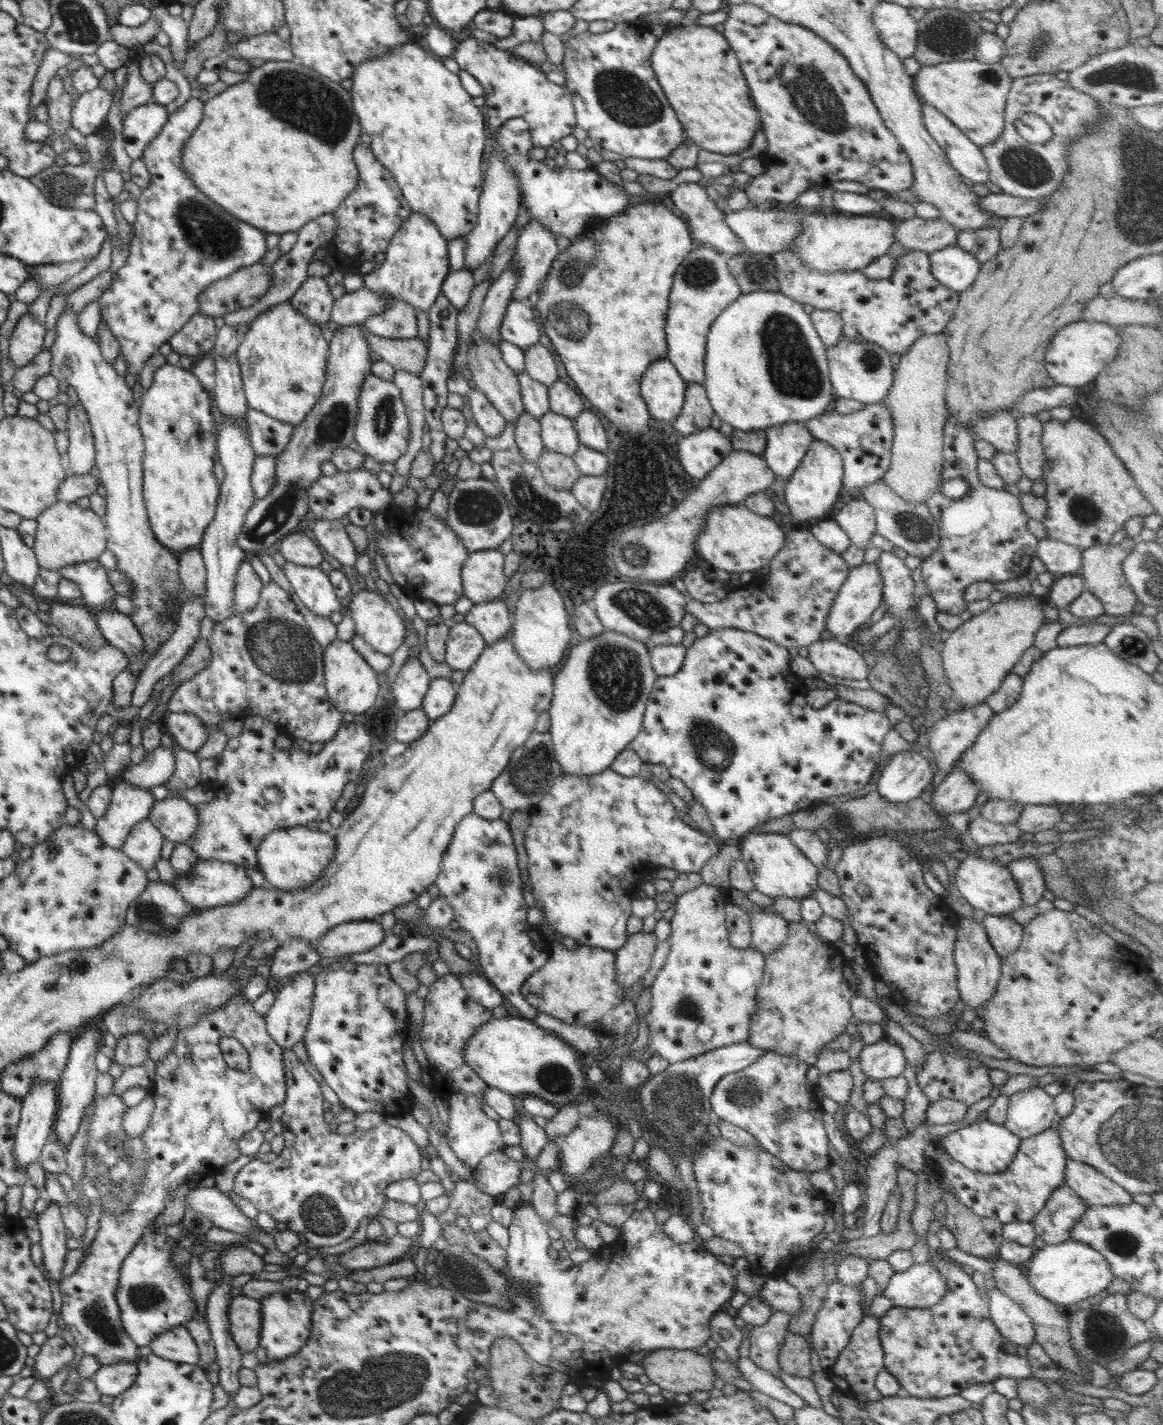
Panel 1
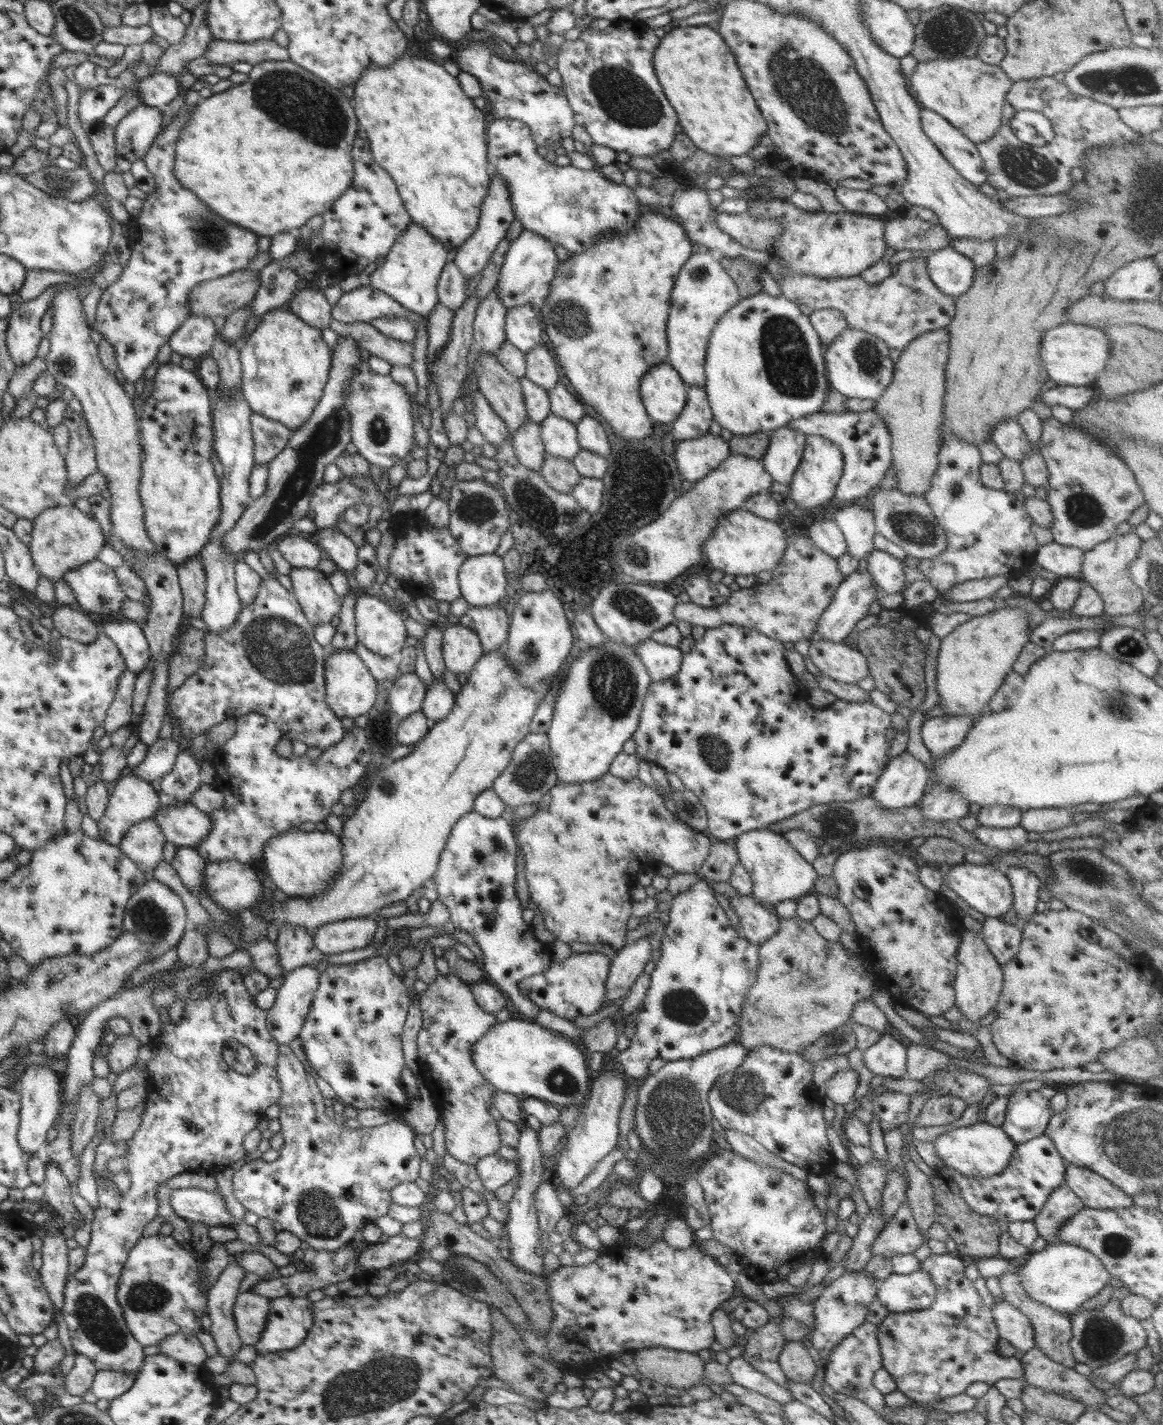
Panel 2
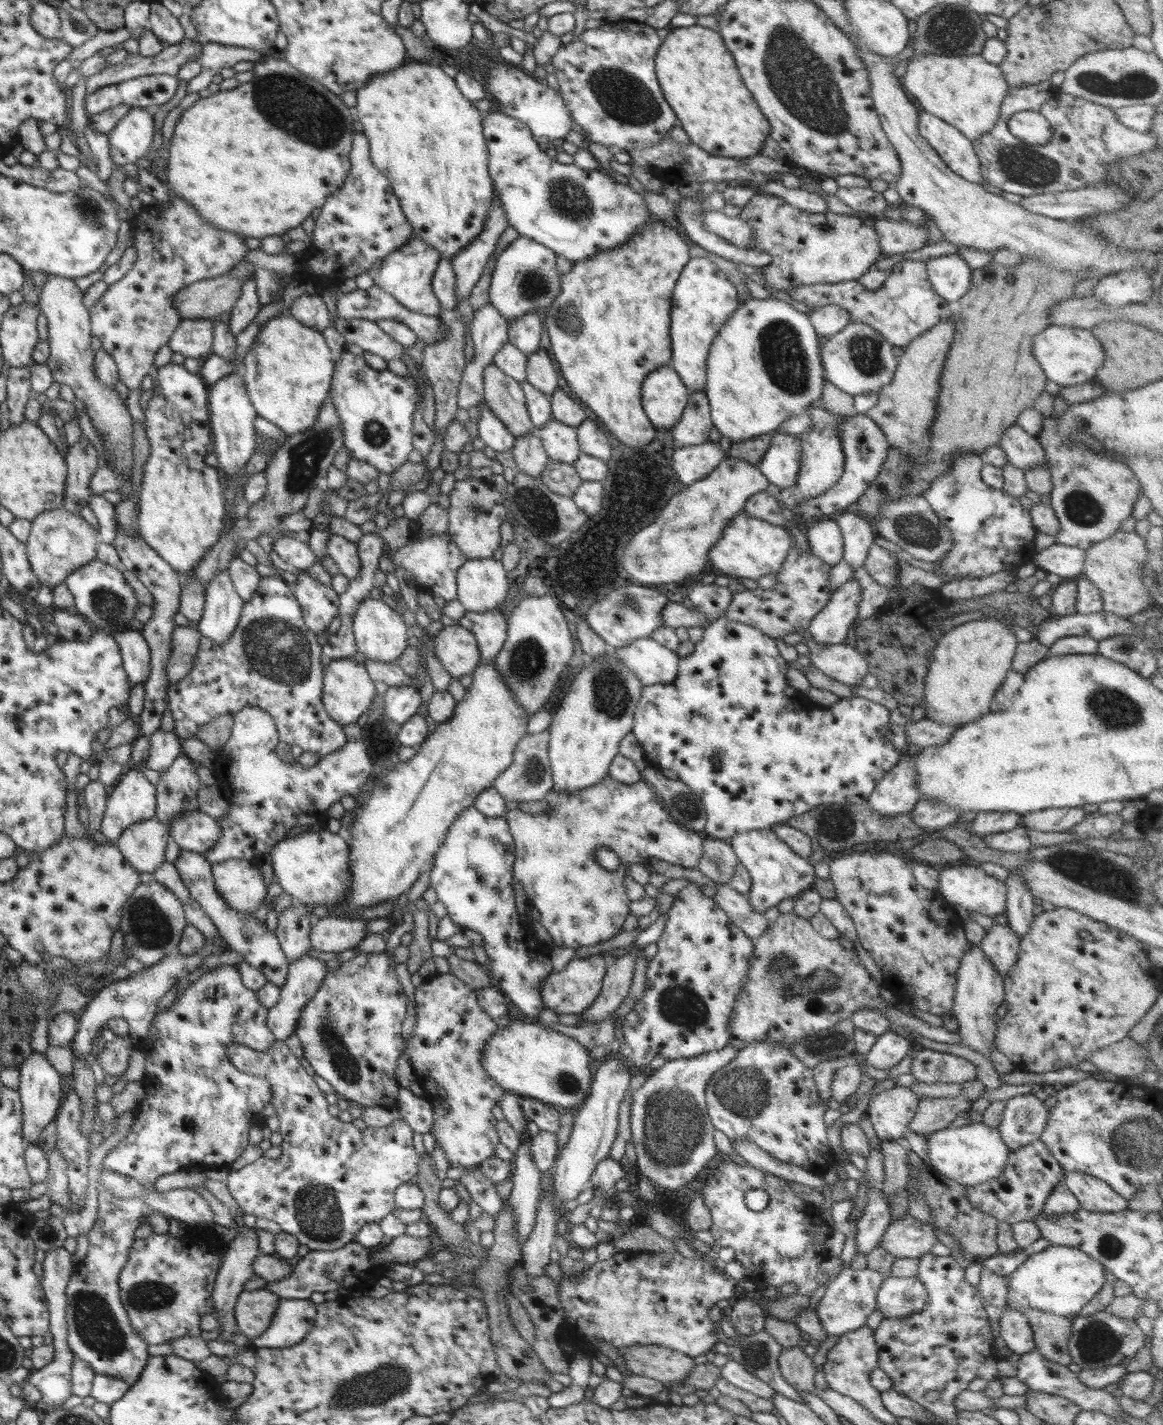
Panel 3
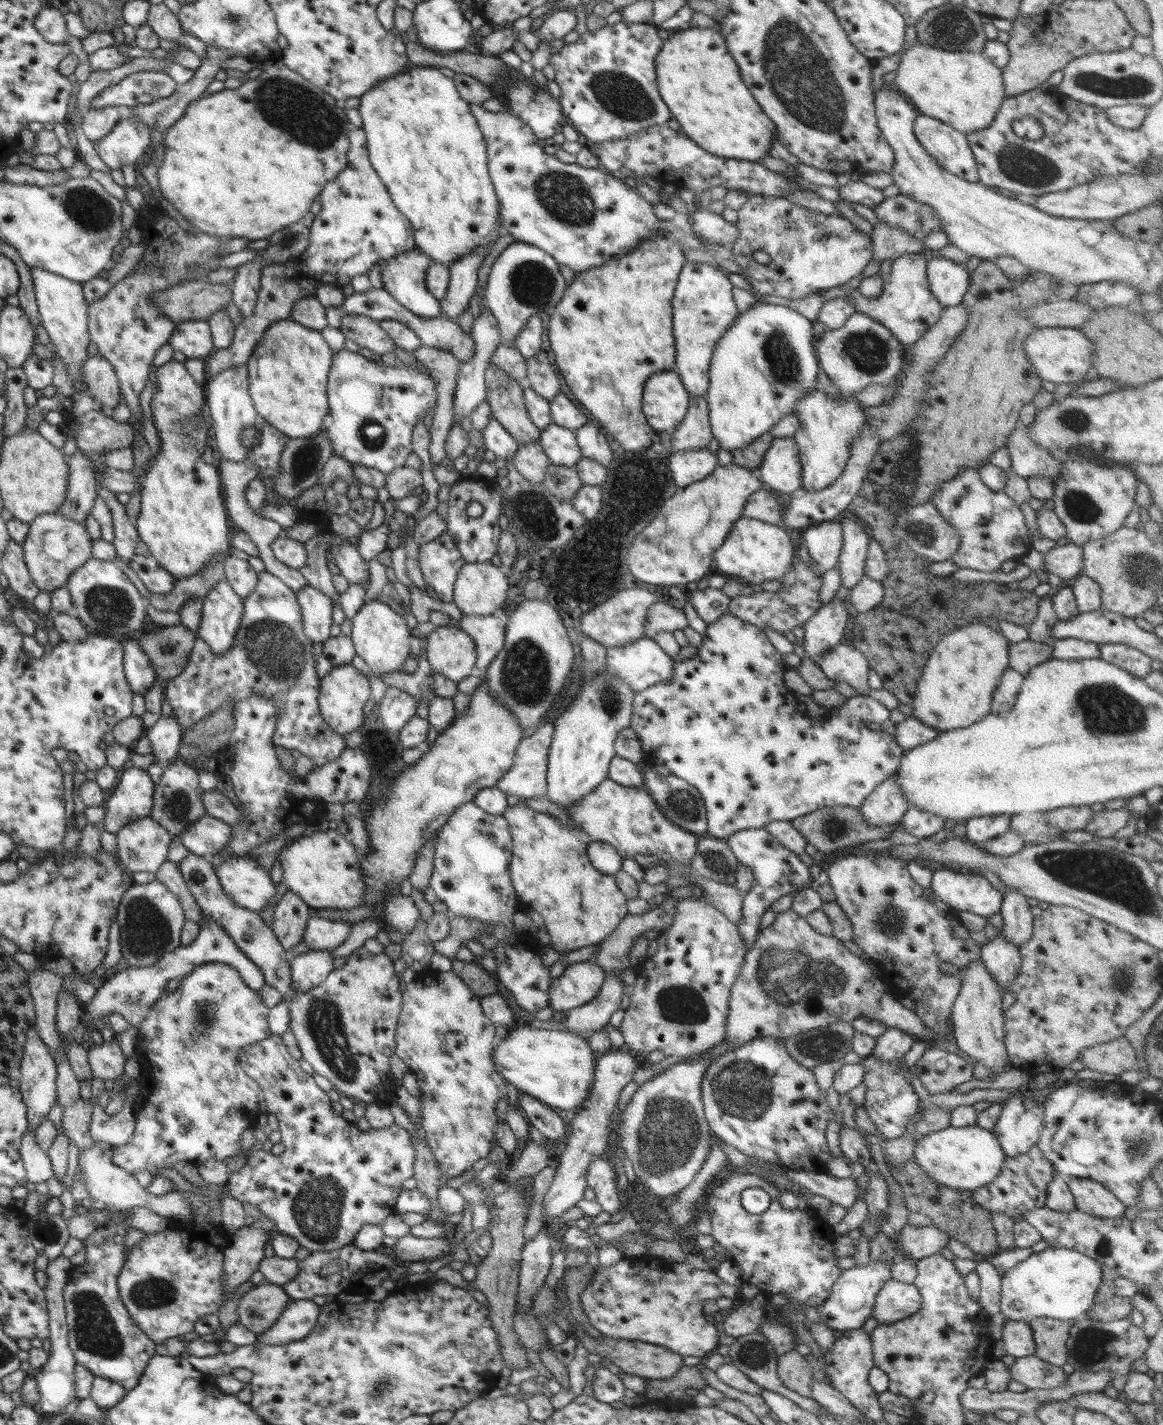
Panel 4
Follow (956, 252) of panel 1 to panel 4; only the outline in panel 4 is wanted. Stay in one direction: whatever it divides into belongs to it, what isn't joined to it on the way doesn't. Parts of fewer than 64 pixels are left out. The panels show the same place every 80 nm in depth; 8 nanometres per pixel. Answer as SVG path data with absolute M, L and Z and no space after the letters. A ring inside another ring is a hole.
M933 257L927 262L931 293L945 307L961 304L969 287L969 273L964 265L943 257Z

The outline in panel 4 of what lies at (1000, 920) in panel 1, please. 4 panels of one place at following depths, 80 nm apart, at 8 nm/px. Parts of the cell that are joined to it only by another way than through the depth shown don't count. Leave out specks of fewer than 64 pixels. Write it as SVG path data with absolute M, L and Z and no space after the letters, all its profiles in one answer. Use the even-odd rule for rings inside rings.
M998 935L981 947L981 962L1002 990L1007 990L1022 966L1019 948L1008 941L1004 936Z

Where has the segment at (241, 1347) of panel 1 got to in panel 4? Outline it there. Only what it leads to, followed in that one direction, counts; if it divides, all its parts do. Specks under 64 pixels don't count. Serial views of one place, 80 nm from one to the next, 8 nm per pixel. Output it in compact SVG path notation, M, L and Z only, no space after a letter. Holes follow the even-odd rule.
M262 1282L239 1298L239 1321L259 1336L276 1322L290 1302L292 1298L284 1292L281 1285Z

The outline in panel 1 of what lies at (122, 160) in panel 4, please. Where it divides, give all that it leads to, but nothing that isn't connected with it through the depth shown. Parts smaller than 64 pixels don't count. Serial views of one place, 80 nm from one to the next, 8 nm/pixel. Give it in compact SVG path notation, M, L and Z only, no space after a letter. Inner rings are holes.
M150 102L132 108L122 118L124 148L132 160L142 156L144 148L167 123L166 107Z

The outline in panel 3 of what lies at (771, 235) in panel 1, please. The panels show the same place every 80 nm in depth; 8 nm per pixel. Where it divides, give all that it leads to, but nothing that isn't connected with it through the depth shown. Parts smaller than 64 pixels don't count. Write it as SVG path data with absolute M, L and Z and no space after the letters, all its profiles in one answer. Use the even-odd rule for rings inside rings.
M706 208L703 211L703 225L708 232L721 236L727 243L737 247L750 244L750 248L752 248L752 238L755 238L755 232L751 224L740 216L732 218L720 210Z

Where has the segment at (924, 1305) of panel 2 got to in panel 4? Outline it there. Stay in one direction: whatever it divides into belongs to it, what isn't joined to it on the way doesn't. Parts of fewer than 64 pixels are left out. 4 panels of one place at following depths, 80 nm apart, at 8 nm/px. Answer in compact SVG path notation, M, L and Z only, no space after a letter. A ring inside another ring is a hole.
M890 1279L881 1286L880 1292L876 1295L870 1317L874 1317L878 1324L890 1324L918 1312L922 1301L920 1291L914 1283L906 1284Z

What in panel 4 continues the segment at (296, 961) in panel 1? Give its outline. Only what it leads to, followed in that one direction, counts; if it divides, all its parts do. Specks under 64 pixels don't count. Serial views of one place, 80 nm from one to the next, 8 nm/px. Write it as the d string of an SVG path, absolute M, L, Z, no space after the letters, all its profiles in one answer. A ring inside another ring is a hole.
M288 890L274 906L271 930L284 951L289 953L290 949L302 943L306 921L312 914L311 907Z

